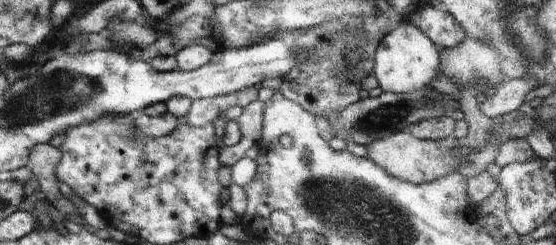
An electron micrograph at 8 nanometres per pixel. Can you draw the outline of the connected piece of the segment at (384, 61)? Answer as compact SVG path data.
M404 21L388 34L384 35L376 48L376 63L374 75L378 85L384 92L405 94L411 91L422 90L438 75L440 71L441 55L434 47L434 42L420 28Z

